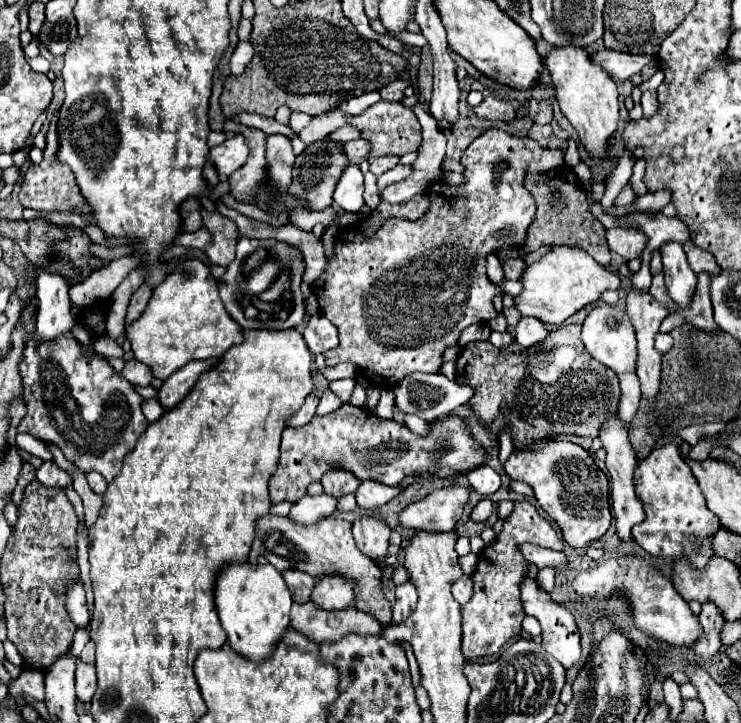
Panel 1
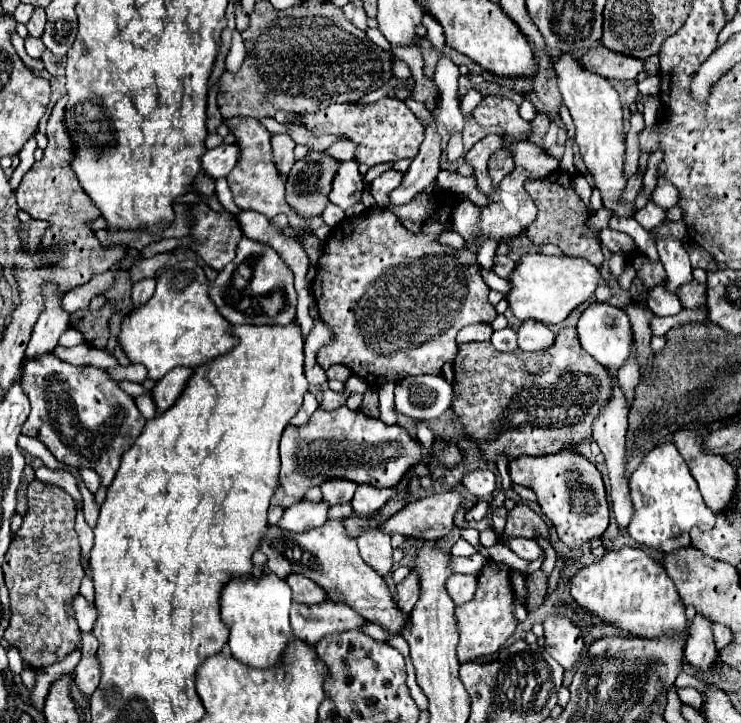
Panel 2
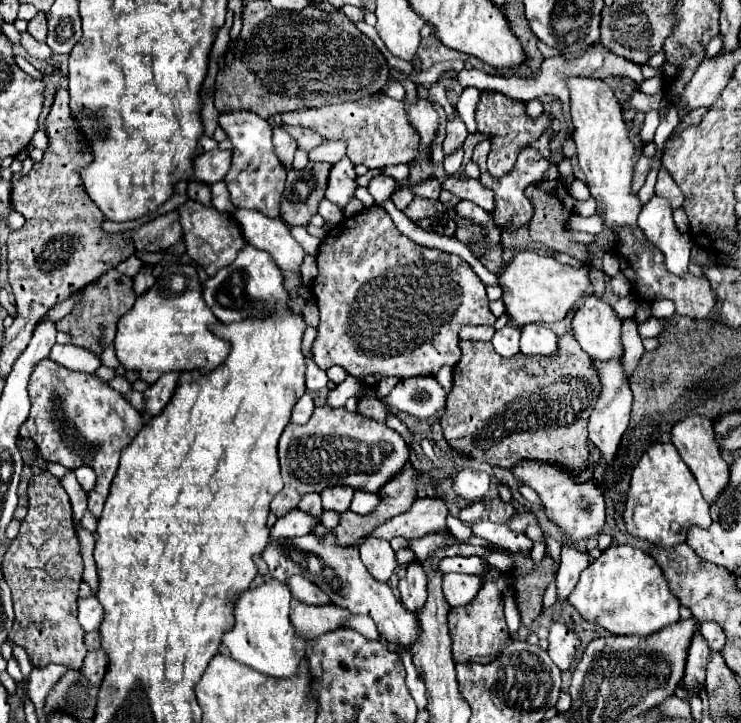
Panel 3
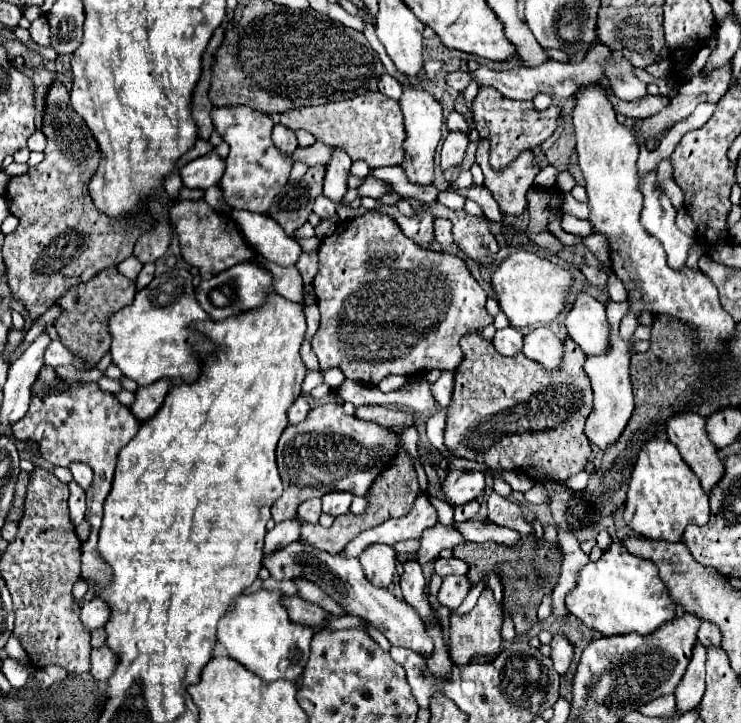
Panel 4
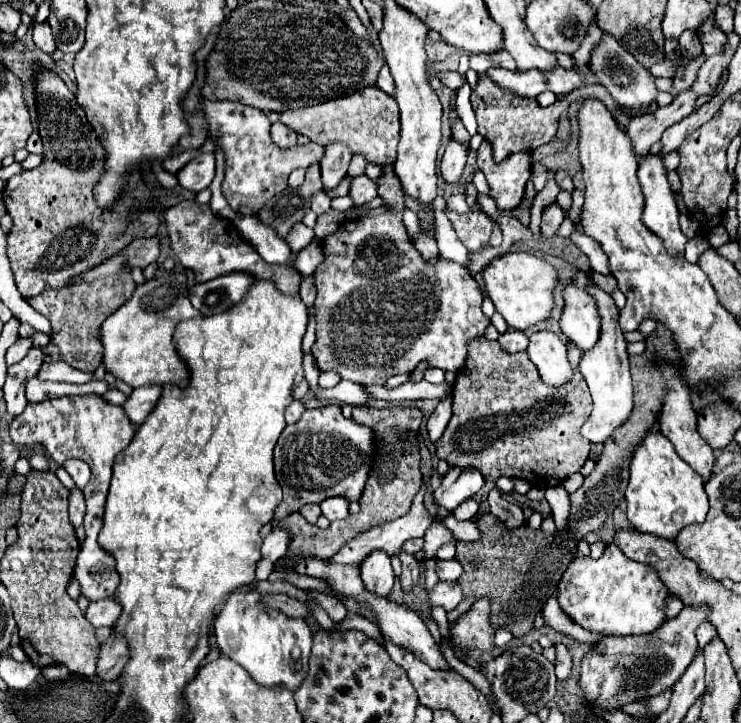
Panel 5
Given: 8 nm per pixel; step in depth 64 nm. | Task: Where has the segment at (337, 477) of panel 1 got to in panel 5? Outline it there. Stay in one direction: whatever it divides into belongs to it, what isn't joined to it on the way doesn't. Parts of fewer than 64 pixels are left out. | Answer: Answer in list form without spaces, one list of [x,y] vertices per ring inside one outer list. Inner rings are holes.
[[[340,496],[326,498],[326,500],[320,504],[320,508],[322,508],[322,514],[324,514],[330,522],[342,520],[342,518],[348,516],[348,504],[346,504],[346,500],[342,500]]]

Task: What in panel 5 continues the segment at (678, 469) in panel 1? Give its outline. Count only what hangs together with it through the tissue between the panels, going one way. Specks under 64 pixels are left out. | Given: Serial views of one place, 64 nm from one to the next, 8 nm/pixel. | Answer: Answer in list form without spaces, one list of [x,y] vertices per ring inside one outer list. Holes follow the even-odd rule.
[[[650,432],[632,454],[626,502],[632,528],[668,540],[678,536],[684,526],[702,522],[708,514],[708,496],[704,492],[702,476],[692,470],[674,452],[670,440],[658,432]]]

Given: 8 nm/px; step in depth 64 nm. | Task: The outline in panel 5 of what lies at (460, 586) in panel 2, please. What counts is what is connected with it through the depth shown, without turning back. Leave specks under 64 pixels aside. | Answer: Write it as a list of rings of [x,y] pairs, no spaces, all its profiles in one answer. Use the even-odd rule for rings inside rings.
[[[438,582],[432,590],[426,590],[428,606],[442,606],[446,612],[452,612],[462,600],[462,592],[456,582]]]

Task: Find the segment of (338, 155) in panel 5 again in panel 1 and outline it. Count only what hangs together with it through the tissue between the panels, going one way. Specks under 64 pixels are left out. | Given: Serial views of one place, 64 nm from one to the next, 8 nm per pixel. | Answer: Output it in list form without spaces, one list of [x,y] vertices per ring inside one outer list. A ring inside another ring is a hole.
[[[350,162],[334,190],[334,202],[344,210],[344,212],[358,212],[364,206],[364,176],[358,168],[358,164]]]

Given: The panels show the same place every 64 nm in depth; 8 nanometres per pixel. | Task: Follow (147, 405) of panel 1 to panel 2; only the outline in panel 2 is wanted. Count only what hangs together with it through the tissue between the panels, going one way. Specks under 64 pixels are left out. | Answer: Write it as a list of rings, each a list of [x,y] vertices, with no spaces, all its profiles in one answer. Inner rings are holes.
[[[142,394],[142,396],[136,396],[136,398],[134,398],[134,402],[136,402],[138,410],[142,412],[142,416],[144,416],[146,420],[150,420],[150,418],[154,418],[154,416],[156,416],[156,412],[154,412],[154,402],[152,402],[150,394]]]

